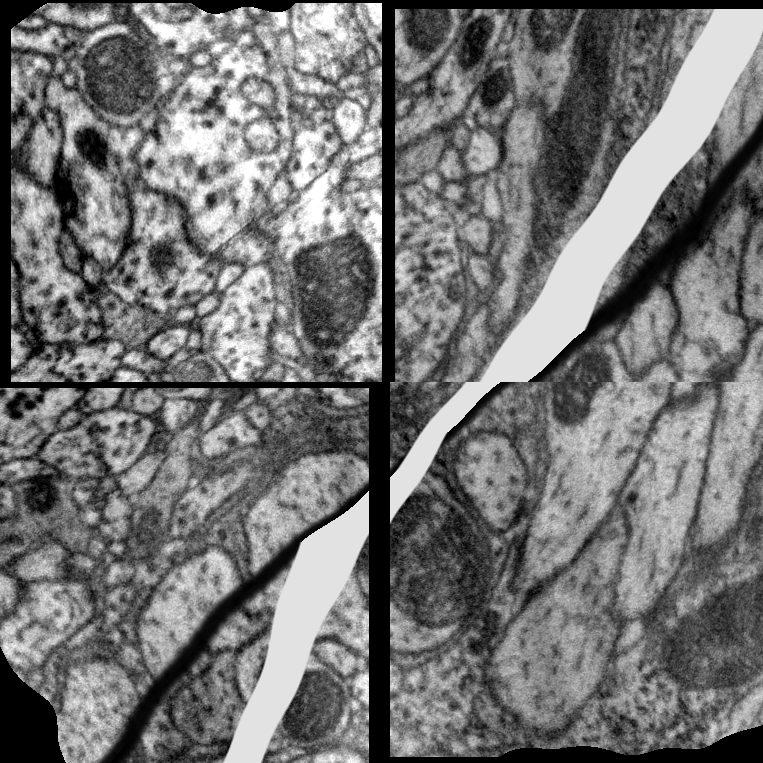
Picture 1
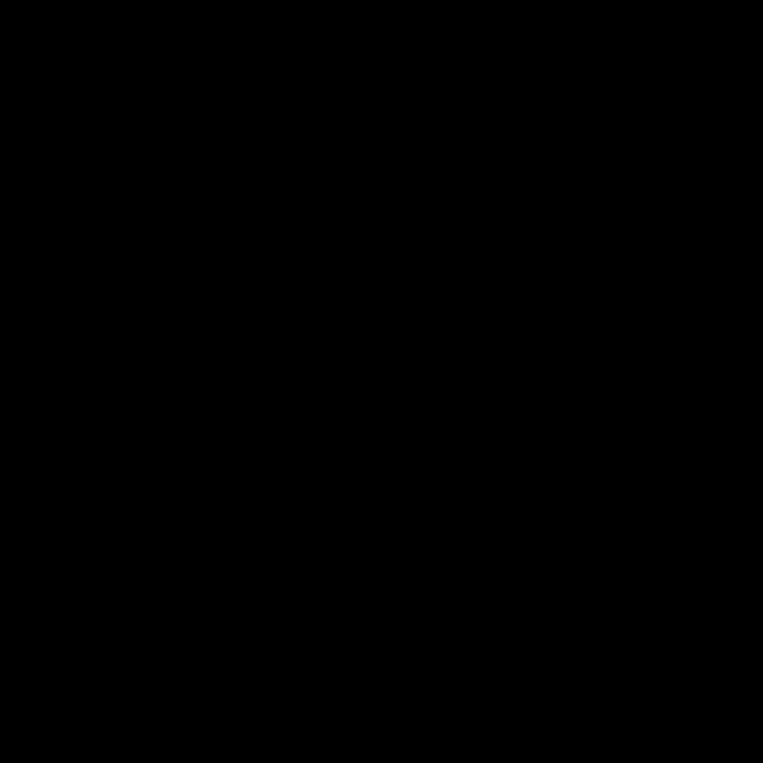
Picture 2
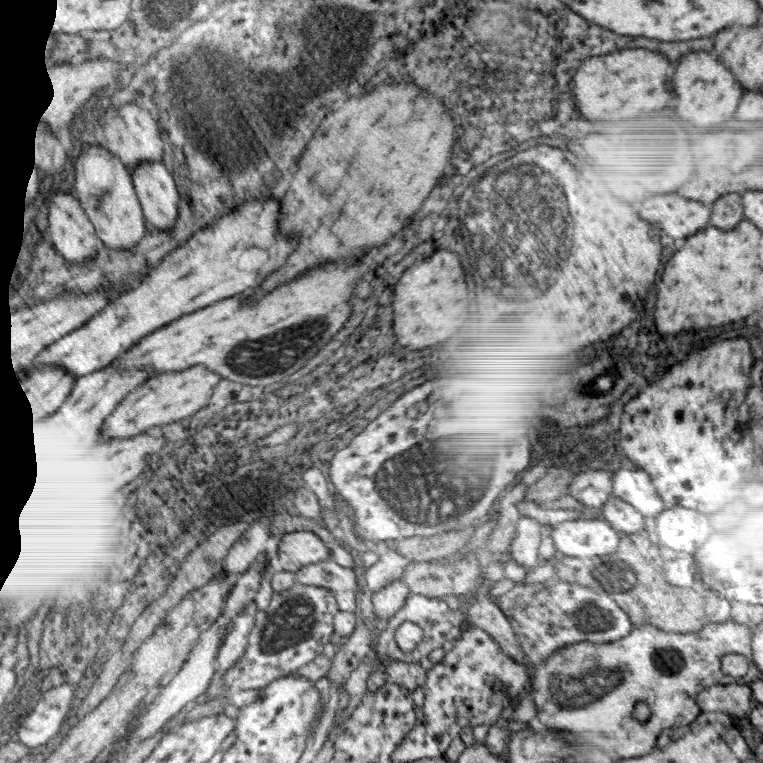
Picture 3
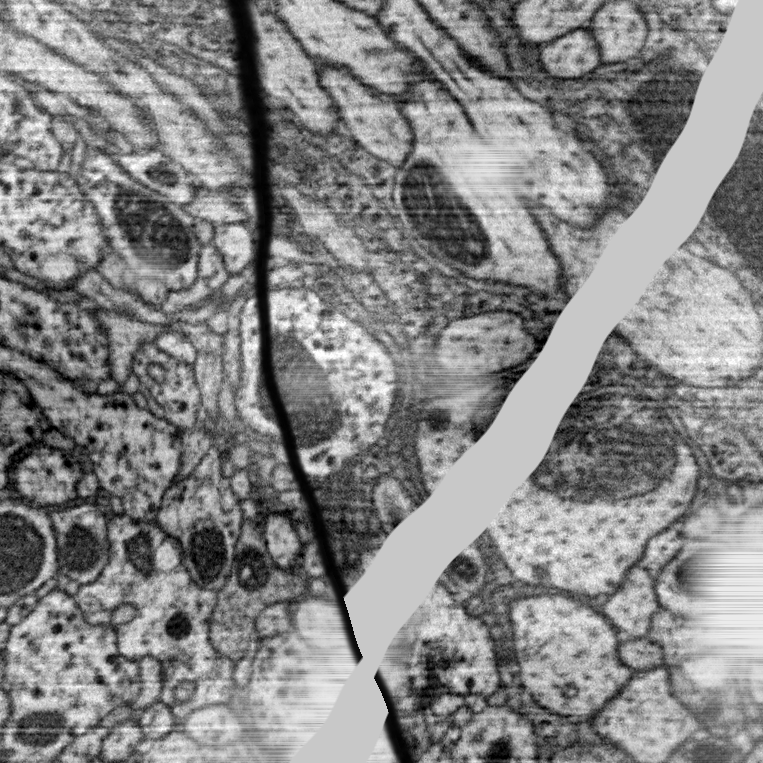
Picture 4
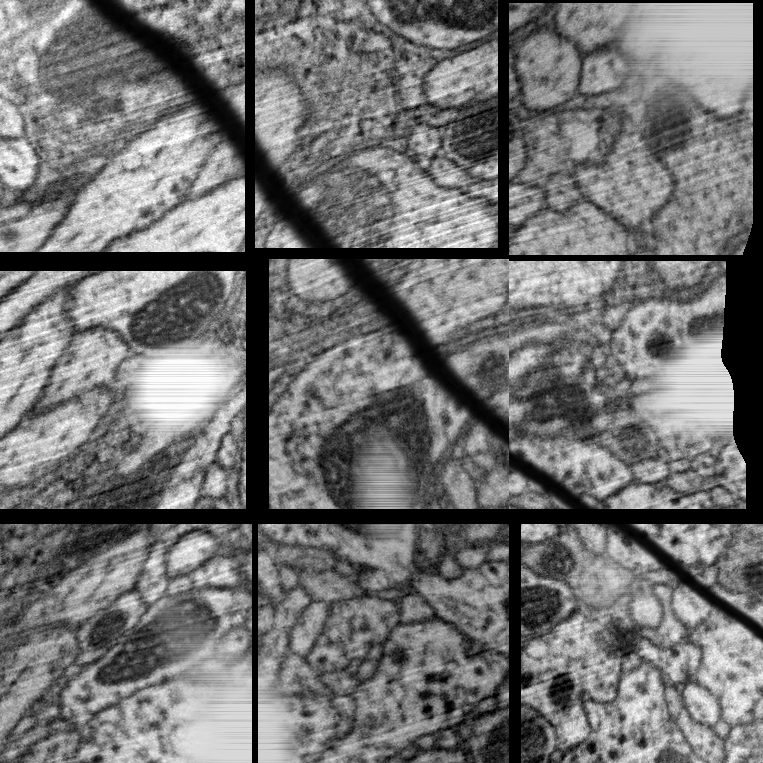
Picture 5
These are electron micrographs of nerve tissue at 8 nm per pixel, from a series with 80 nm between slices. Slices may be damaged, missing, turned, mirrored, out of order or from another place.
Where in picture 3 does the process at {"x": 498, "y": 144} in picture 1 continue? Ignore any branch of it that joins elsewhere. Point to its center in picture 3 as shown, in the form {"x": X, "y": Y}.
{"x": 297, "y": 549}

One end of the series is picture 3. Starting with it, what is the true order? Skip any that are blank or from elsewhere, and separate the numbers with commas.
3, 4, 5, 1

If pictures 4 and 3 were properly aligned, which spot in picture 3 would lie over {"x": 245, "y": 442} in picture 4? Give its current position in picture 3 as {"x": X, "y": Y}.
{"x": 481, "y": 553}

